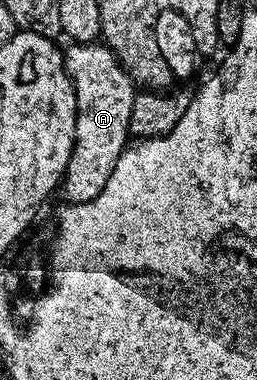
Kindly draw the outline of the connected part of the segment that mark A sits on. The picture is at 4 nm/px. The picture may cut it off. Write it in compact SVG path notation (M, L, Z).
M98 41L94 43L74 43L72 42L66 50L63 51L63 64L67 66L69 77L75 86L75 96L77 97L77 117L75 118L75 144L73 145L73 153L69 157L69 165L63 174L63 182L61 184L61 195L67 198L68 204L84 203L85 201L93 201L93 197L97 197L101 193L101 189L105 189L105 185L109 181L109 177L113 173L113 169L117 165L117 161L121 157L121 153L127 150L129 146L129 136L131 130L129 129L129 113L133 113L133 101L137 94L137 88L133 80L129 77L129 73L119 64L119 59L111 50L107 48L107 44Z

